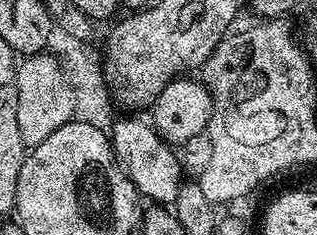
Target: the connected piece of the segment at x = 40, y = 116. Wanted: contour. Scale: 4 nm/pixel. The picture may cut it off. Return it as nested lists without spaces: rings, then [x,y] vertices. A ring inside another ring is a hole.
[[[41,52],[27,55],[16,67],[16,83],[18,84],[18,132],[25,147],[37,146],[50,132],[58,132],[62,124],[73,121],[75,98],[64,75],[61,59],[56,59],[52,52]]]

